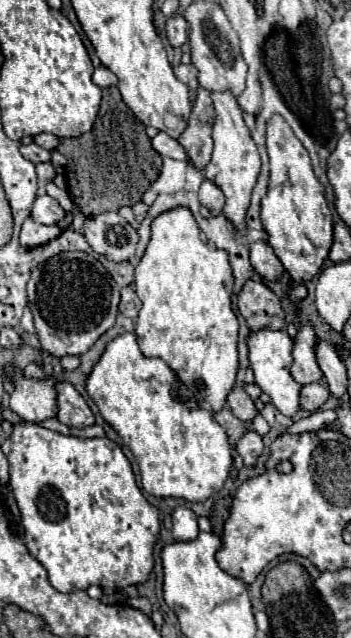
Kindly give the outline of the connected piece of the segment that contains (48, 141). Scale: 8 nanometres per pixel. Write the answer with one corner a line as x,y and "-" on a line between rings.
41,133
41,135
35,135
35,137
33,137
33,141
35,141
37,145
41,145
41,147
49,149
49,151
53,151
53,149
57,147
57,143
59,143
59,139
57,139
55,135
47,135
47,133

